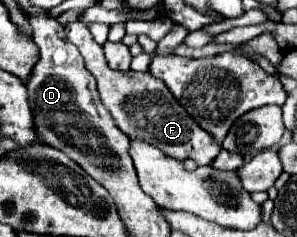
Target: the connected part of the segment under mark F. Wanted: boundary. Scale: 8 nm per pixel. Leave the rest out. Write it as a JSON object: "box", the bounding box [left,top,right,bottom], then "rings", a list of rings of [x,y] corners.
{"box":[65,22,221,166],"rings":[[[81,22],[67,24],[65,34],[67,34],[67,40],[79,48],[87,70],[95,76],[101,102],[111,112],[117,128],[125,132],[131,140],[143,140],[175,160],[191,158],[197,162],[197,166],[205,166],[219,154],[221,150],[219,142],[213,142],[213,138],[209,138],[209,134],[205,134],[193,122],[193,118],[179,106],[179,102],[173,98],[173,94],[163,84],[163,80],[155,78],[151,72],[111,70],[103,56],[103,46],[93,40],[89,28]]]}

